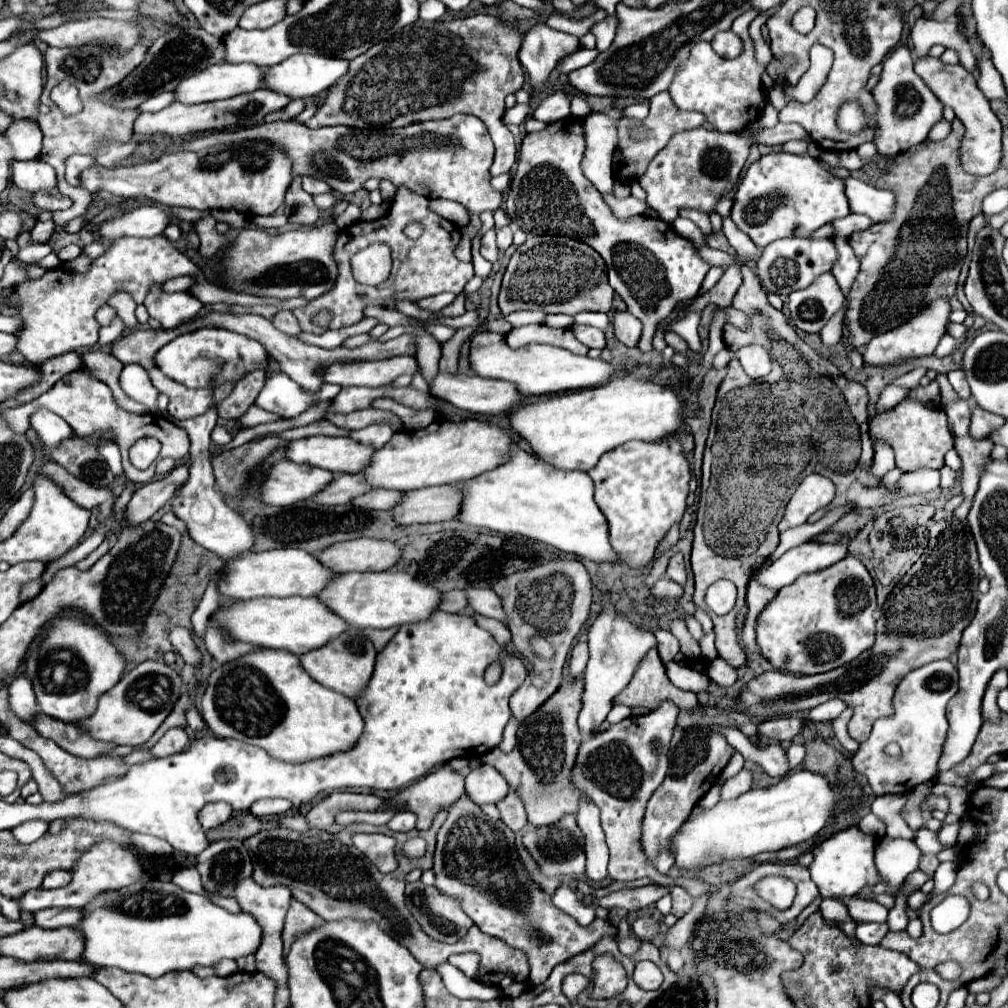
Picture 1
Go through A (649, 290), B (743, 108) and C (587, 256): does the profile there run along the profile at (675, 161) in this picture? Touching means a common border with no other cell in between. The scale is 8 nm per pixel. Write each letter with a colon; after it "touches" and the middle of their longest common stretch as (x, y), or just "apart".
A: touches (664, 220)
B: touches (724, 132)
C: apart

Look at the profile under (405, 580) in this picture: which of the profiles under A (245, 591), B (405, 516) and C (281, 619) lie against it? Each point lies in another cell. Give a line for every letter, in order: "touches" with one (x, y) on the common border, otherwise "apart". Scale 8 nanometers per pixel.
A: touches (328, 584)
B: apart
C: touches (333, 611)

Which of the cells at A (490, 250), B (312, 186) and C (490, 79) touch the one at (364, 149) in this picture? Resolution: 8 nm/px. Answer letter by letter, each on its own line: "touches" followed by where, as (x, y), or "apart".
A: touches (481, 253)
B: touches (319, 180)
C: touches (434, 119)

